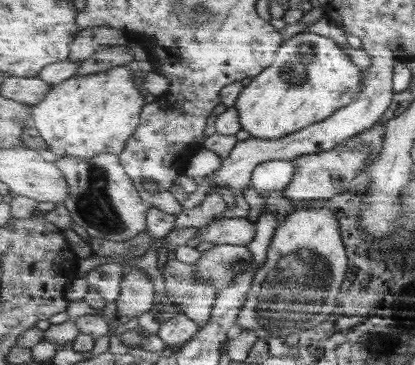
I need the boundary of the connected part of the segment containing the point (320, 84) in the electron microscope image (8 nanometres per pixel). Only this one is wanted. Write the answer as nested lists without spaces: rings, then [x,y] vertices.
[[[298,33],[288,39],[277,50],[276,60],[264,72],[258,73],[246,81],[245,89],[237,97],[235,107],[238,109],[238,119],[244,131],[252,138],[262,140],[282,140],[282,137],[300,132],[309,125],[317,124],[350,105],[362,88],[362,75],[358,65],[354,64],[334,39],[317,33]]]

